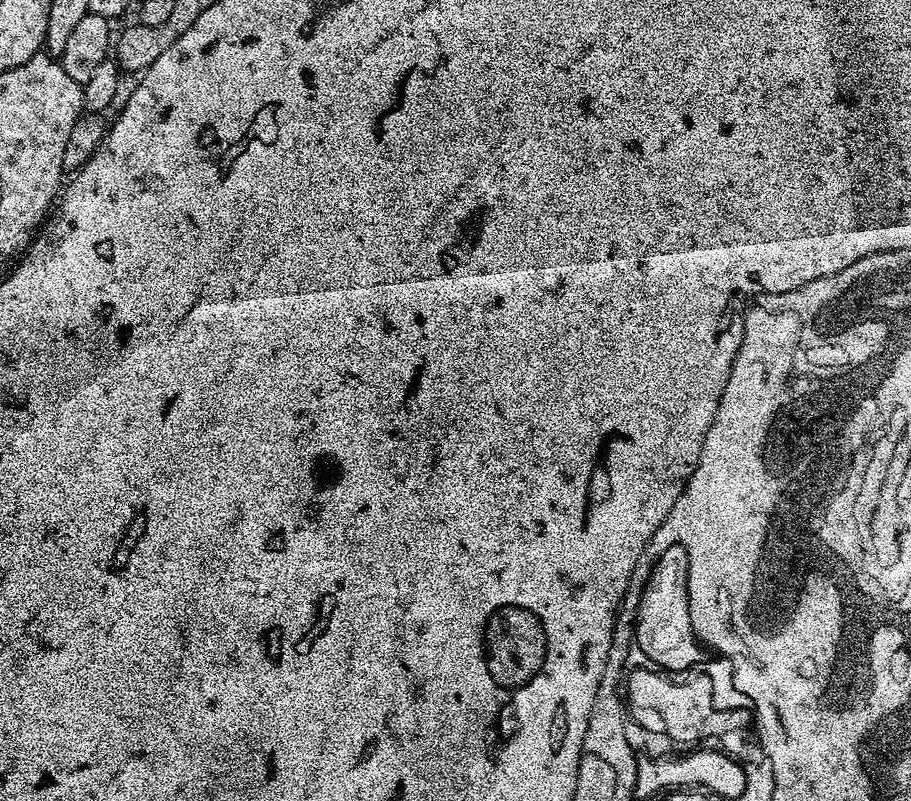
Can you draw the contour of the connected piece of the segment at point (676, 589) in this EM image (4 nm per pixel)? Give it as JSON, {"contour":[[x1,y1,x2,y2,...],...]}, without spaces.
{"contour":[[668,548,654,566,654,574,650,574,644,580,642,603,640,606,634,606,630,626,644,646,644,668,682,668,692,660,700,658,700,652,694,646,690,634,688,614,684,606,684,572,686,572,684,550]]}

